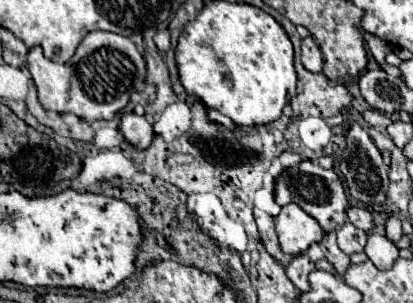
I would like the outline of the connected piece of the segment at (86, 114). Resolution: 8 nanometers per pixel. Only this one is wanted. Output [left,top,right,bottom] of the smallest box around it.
[27,32,145,122]

